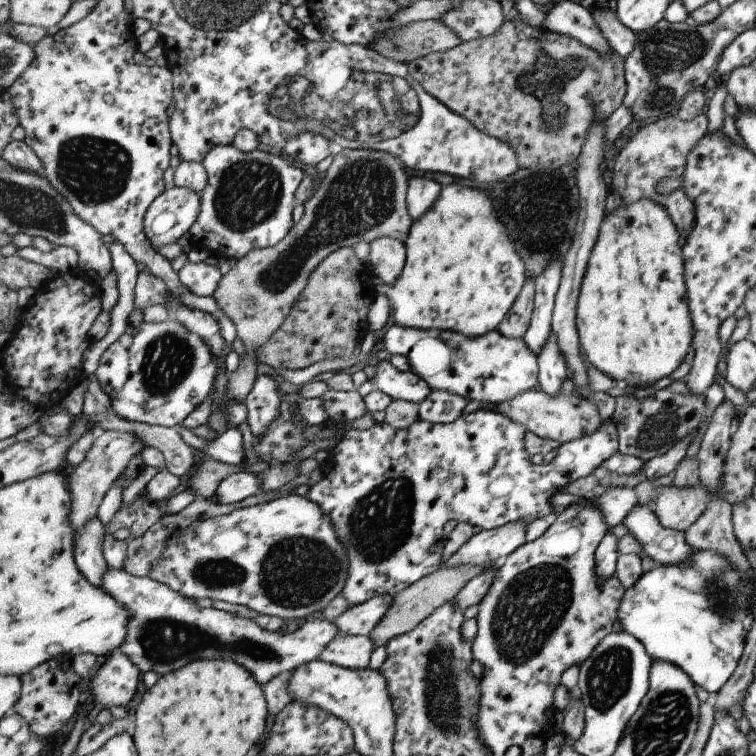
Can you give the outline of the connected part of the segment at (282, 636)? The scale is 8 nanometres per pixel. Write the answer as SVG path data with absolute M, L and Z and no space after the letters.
M111 569L104 579L104 590L129 612L127 637L119 650L130 657L144 673L168 676L199 660L230 660L247 668L261 687L285 672L316 661L323 650L341 632L334 622L312 620L296 632L287 634L263 629L255 620L232 615L215 606L199 606L195 599L182 596L169 586L151 578L138 578L122 570Z

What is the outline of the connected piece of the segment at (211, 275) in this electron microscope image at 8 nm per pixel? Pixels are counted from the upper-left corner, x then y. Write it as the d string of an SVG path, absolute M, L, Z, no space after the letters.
M187 261L178 272L181 283L187 286L191 293L199 297L212 296L218 288L223 274L217 266L209 266L203 262L193 264Z

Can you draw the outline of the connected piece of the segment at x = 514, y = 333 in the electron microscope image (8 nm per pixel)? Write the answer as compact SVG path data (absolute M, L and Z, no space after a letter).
M530 278L522 294L517 298L509 315L499 326L500 334L511 339L522 340L528 334L535 311L536 282Z

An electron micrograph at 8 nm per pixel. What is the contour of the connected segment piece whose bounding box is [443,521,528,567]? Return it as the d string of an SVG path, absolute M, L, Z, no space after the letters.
M518 521L497 529L480 531L459 552L449 557L443 567L501 563L526 544L527 526L525 521Z

